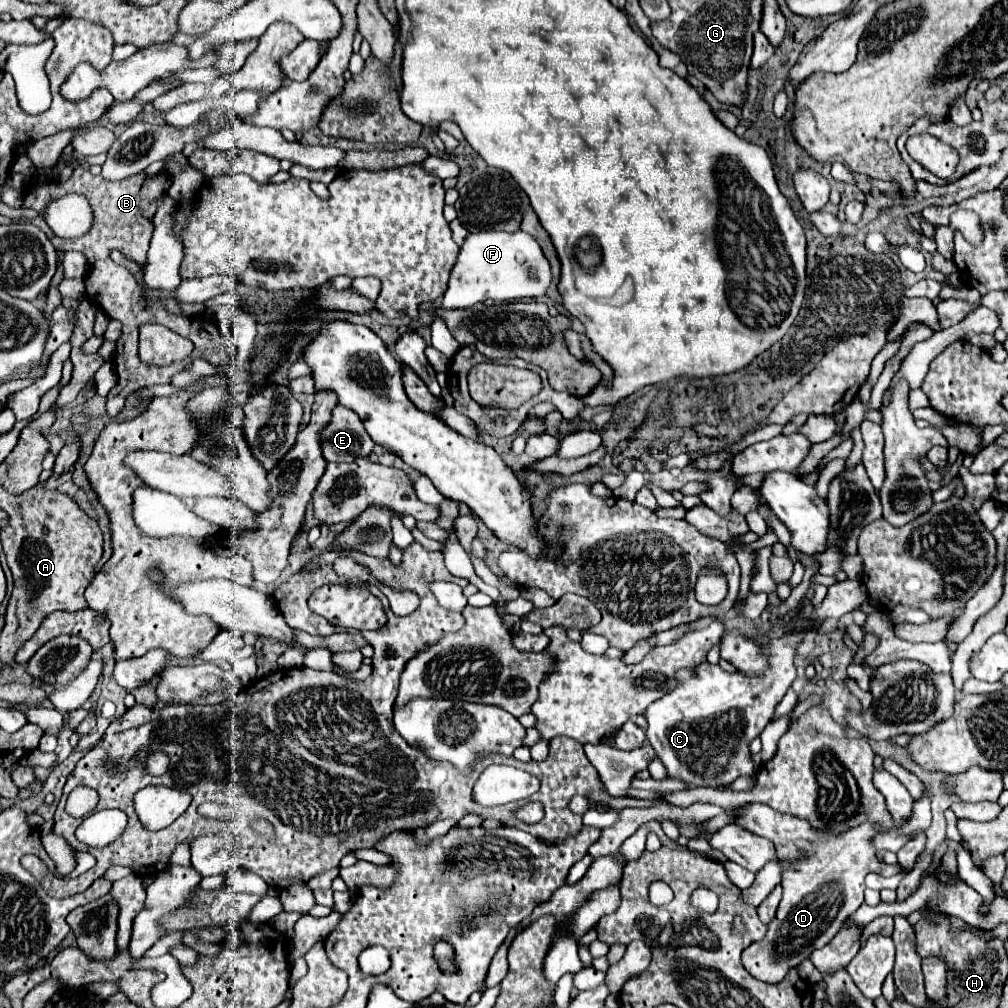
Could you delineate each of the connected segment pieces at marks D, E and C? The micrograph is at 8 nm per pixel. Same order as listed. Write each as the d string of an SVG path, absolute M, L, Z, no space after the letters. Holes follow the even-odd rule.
M750 803L736 809L736 825L750 829L754 835L772 839L778 857L792 863L782 869L784 895L776 909L776 917L768 923L766 935L754 943L756 949L744 949L742 953L746 971L764 983L780 983L790 969L796 969L814 949L824 947L836 935L842 923L864 903L864 877L870 871L888 877L903 872L898 863L892 866L876 859L872 841L886 829L874 823L864 823L846 833L832 835L814 829L810 821L796 815L774 811L762 803ZM824 885L834 885L836 891L832 891L832 887L824 891Z
M340 403L332 409L330 423L320 431L320 443L322 457L338 463L352 463L358 457L370 455L374 449L374 441L364 431L360 417Z
M846 579L828 587L828 595L822 605L810 611L810 629L790 629L780 639L772 639L762 645L768 669L758 677L746 677L740 671L726 673L720 665L712 665L708 661L702 661L694 669L680 669L676 673L676 689L654 701L644 713L648 721L646 737L658 759L668 769L668 775L700 787L718 787L732 783L740 775L754 775L758 767L750 761L748 745L774 719L776 705L796 679L794 655L798 645L804 641L804 635L808 631L816 631L830 617L840 619L854 611L866 601L866 597L866 585L860 579Z

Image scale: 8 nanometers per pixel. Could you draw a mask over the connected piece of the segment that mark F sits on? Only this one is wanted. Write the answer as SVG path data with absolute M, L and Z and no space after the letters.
M482 231L468 235L460 247L458 261L450 273L448 289L442 297L442 309L466 309L480 301L516 301L544 297L552 281L550 265L542 257L540 245L534 237L516 231Z

